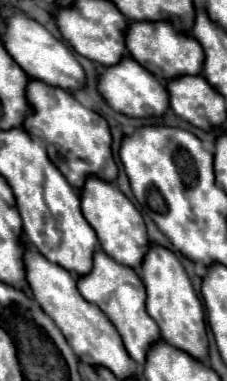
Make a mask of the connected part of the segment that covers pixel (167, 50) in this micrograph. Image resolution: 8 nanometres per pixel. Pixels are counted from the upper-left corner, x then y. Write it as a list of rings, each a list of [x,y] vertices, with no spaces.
[[[130,22],[126,46],[132,58],[158,80],[174,80],[178,74],[202,74],[202,46],[196,38],[178,34],[168,22]]]

